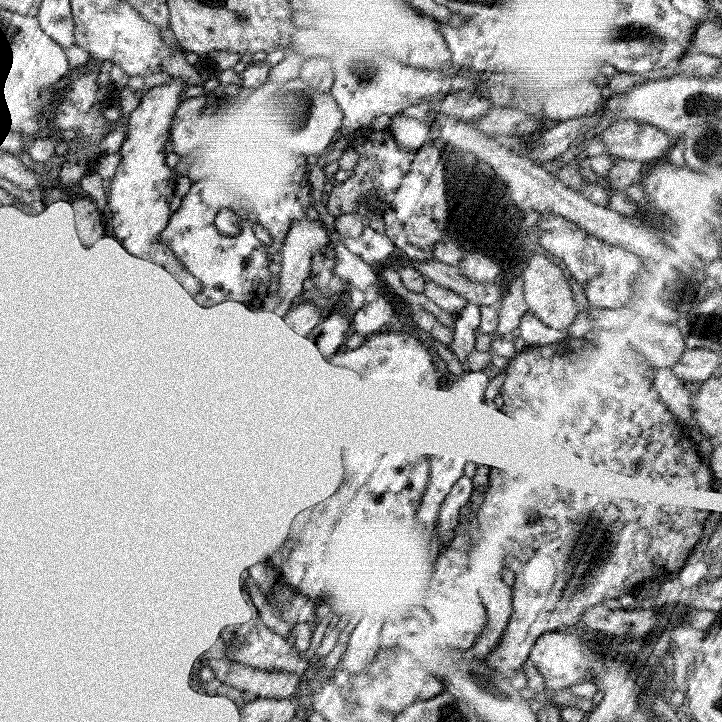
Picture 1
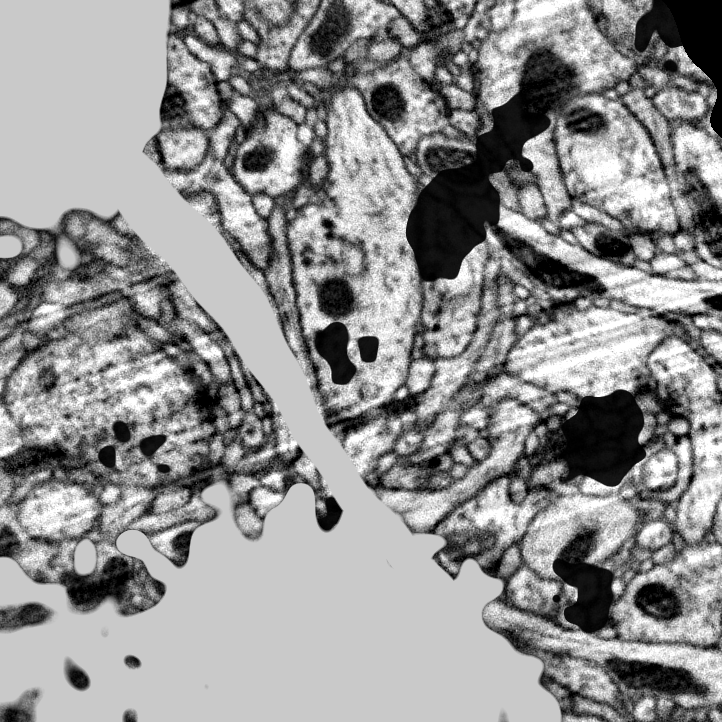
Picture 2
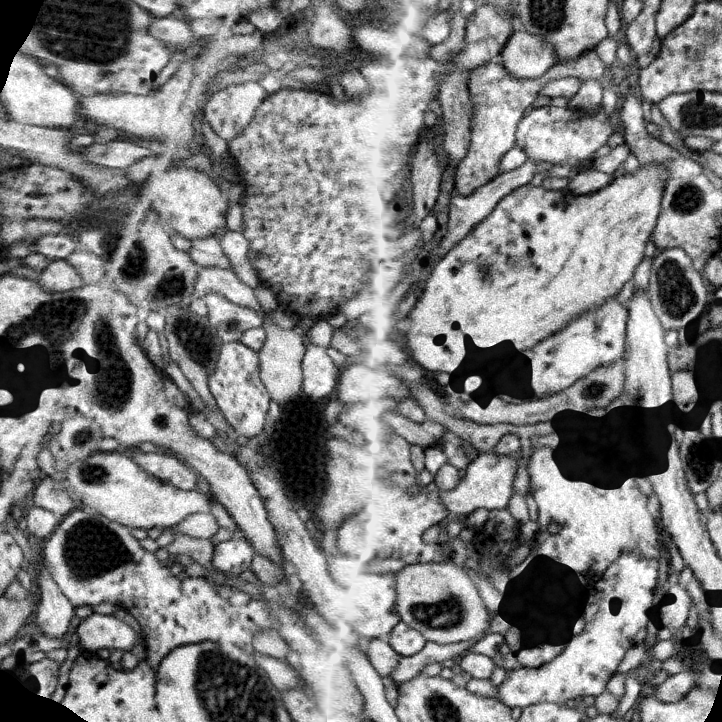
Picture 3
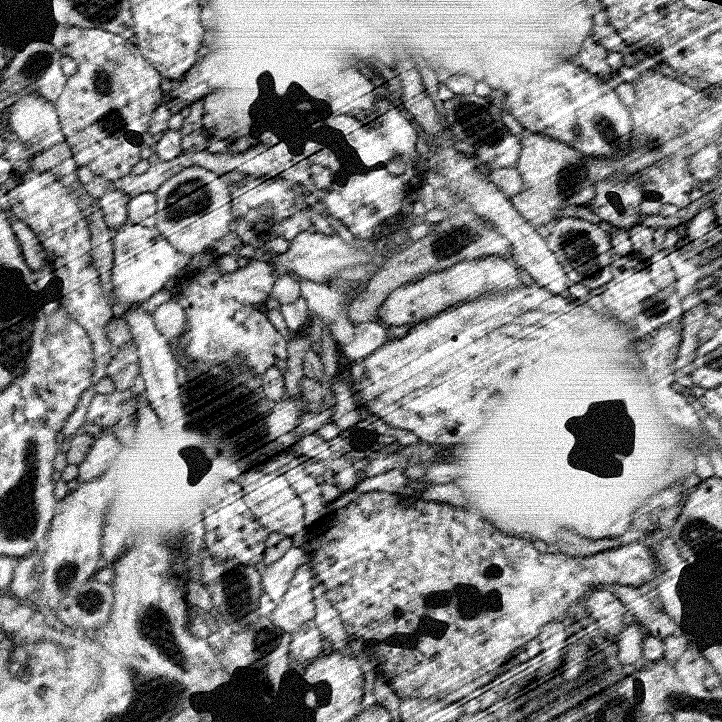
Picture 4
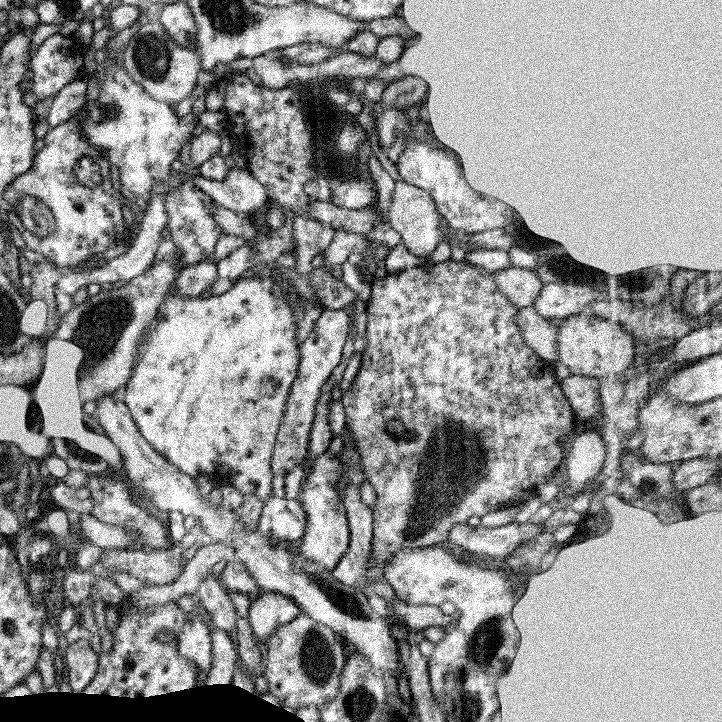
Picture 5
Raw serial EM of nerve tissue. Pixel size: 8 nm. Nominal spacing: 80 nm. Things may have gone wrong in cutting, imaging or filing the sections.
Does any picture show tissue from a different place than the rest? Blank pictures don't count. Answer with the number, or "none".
none

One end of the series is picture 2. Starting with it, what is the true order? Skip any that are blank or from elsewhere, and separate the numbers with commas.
2, 3, 4, 1, 5

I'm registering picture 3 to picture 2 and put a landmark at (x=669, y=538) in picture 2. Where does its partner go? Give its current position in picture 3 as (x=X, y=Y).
(x=486, y=682)

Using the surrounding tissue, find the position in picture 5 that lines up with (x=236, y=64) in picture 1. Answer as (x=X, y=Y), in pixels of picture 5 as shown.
(x=99, y=3)

